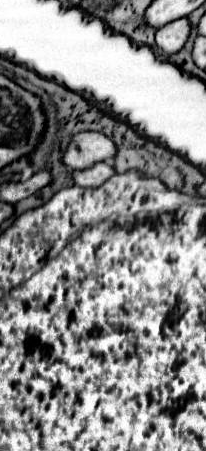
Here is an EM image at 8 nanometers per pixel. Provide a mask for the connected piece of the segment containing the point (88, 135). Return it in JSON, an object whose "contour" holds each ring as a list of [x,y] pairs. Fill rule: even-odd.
{"contour":[[[84,131],[72,137],[62,155],[62,163],[68,169],[84,169],[98,161],[110,161],[114,153],[116,145],[106,135],[96,131]]]}

